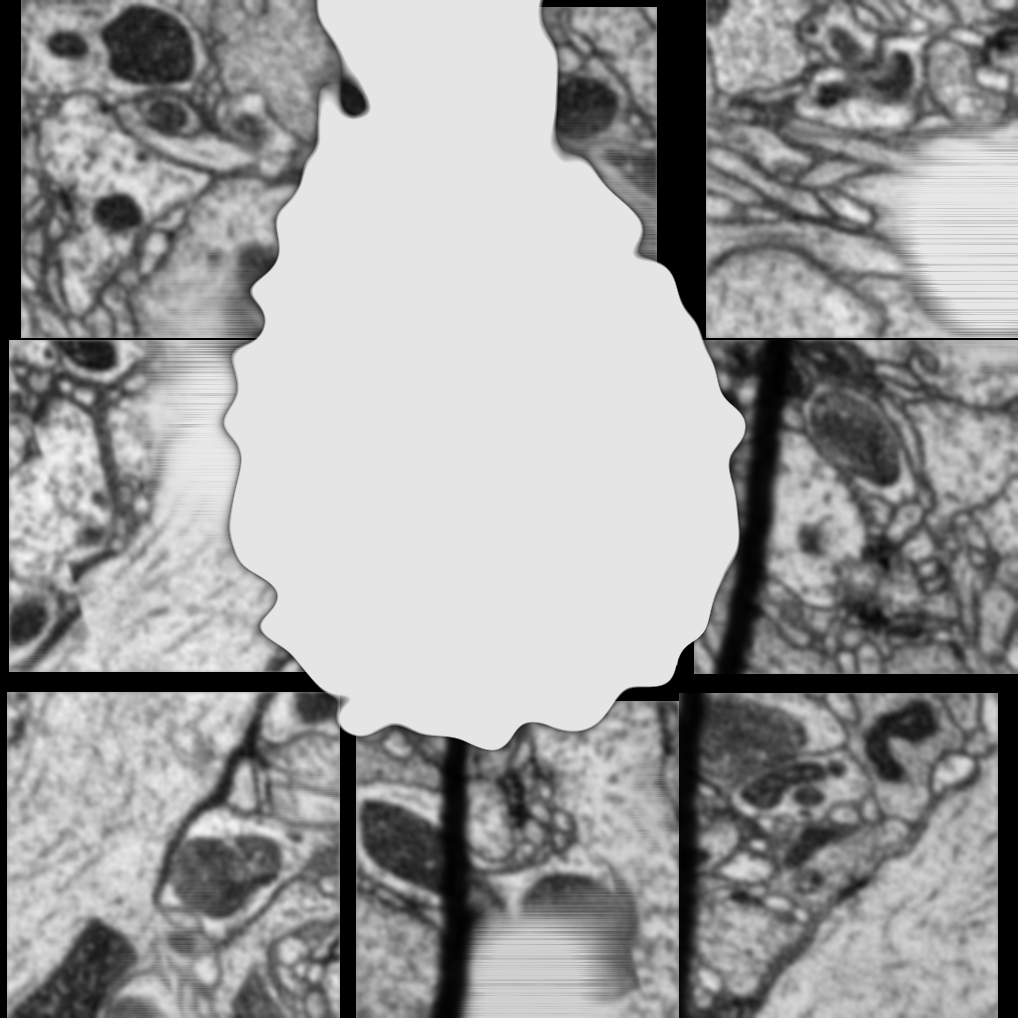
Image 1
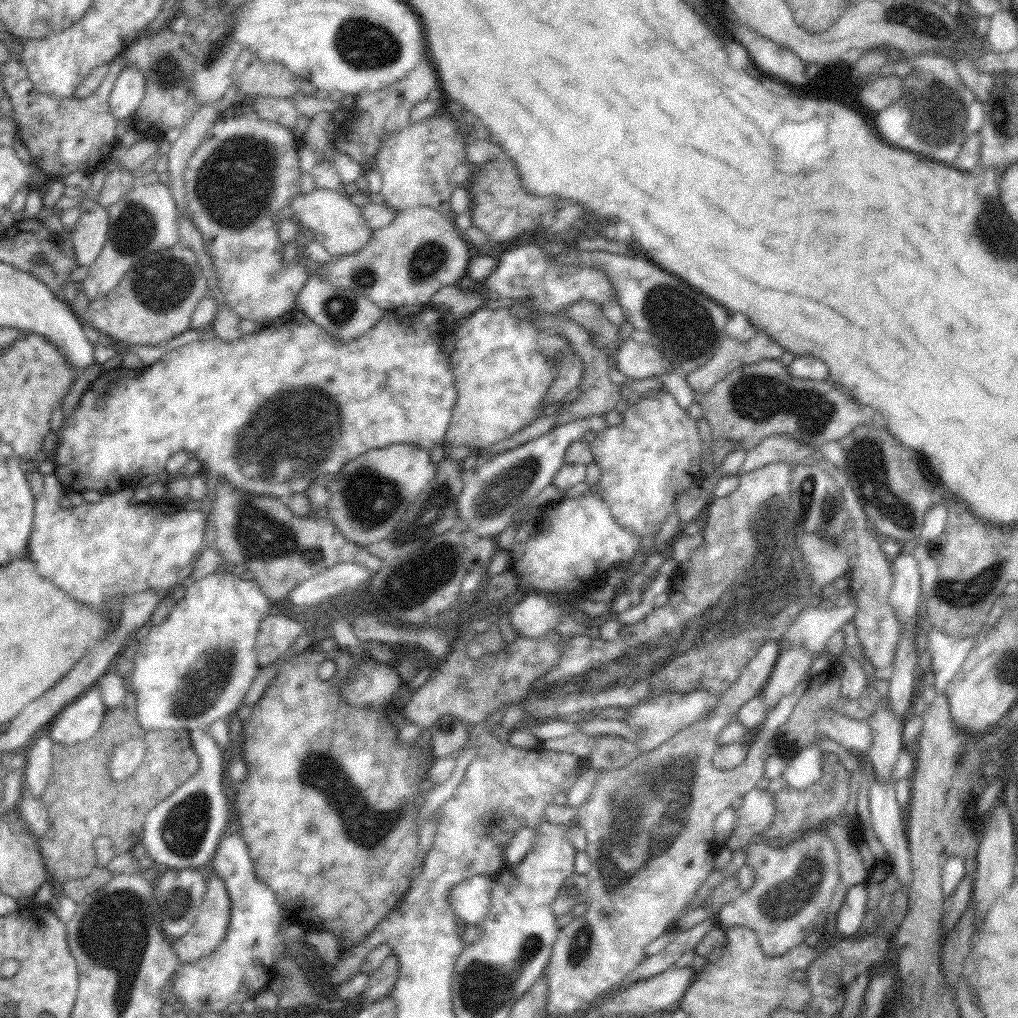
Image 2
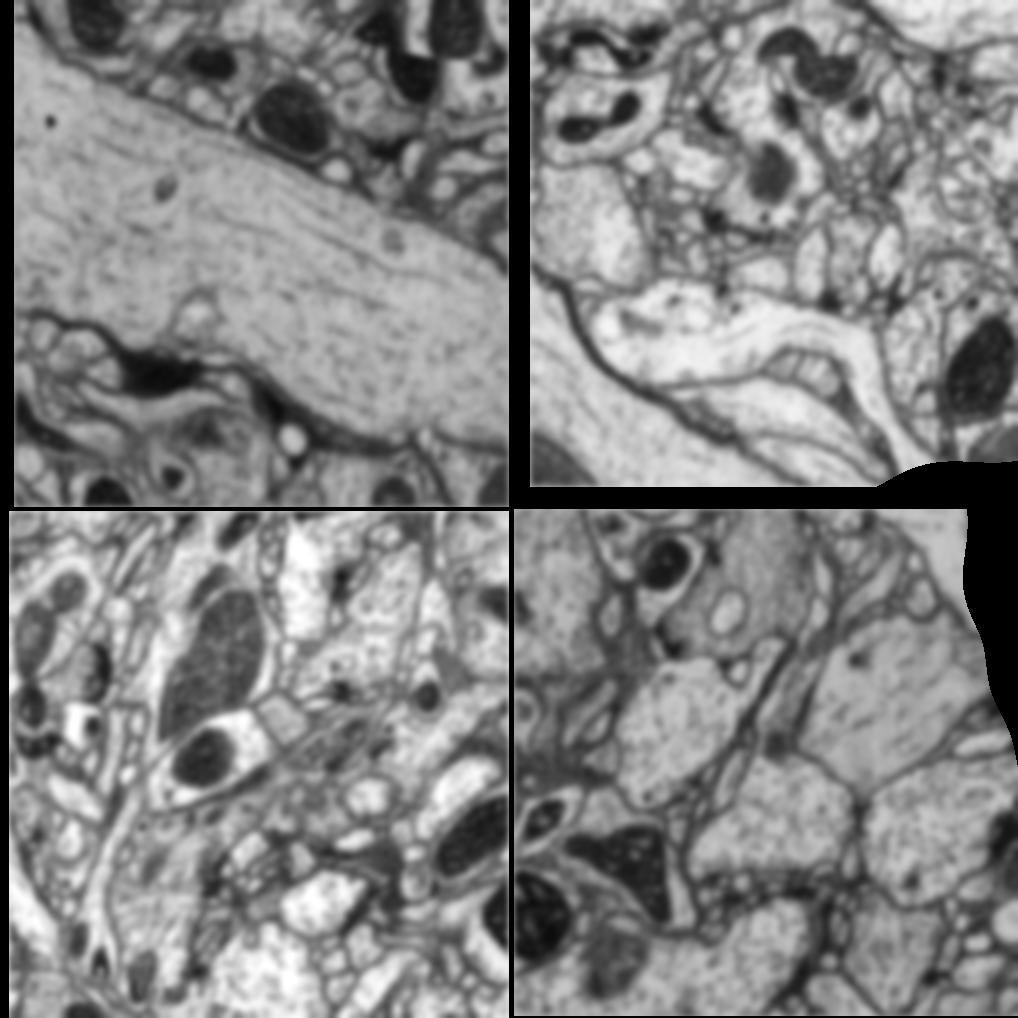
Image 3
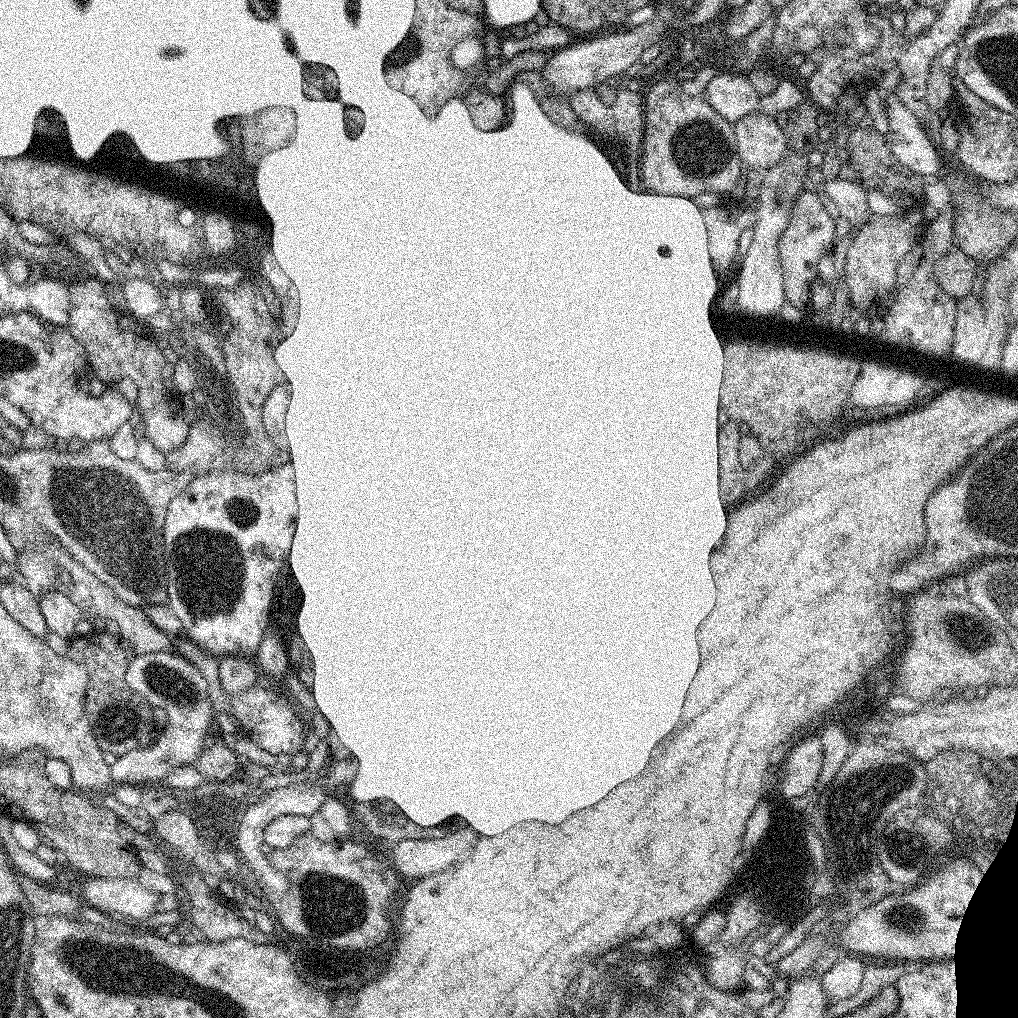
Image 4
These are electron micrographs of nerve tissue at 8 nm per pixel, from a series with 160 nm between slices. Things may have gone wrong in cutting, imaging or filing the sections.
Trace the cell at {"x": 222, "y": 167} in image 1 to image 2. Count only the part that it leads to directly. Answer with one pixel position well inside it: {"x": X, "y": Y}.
{"x": 209, "y": 930}

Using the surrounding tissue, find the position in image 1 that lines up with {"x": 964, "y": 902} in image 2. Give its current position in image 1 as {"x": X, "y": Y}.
{"x": 840, "y": 223}

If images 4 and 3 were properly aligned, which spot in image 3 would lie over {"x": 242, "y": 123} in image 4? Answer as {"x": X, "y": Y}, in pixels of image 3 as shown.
{"x": 683, "y": 658}

